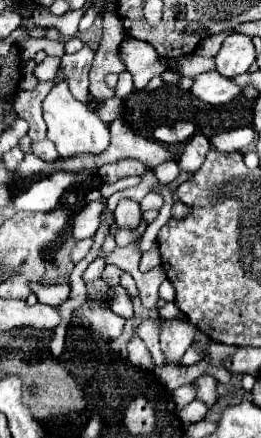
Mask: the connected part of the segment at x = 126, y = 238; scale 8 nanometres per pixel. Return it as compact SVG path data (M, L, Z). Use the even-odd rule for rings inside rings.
M142 223L139 225L136 231L128 231L126 229L119 230L115 235L115 242L119 247L125 247L126 245L130 244L136 237L142 235L148 226L148 223Z

